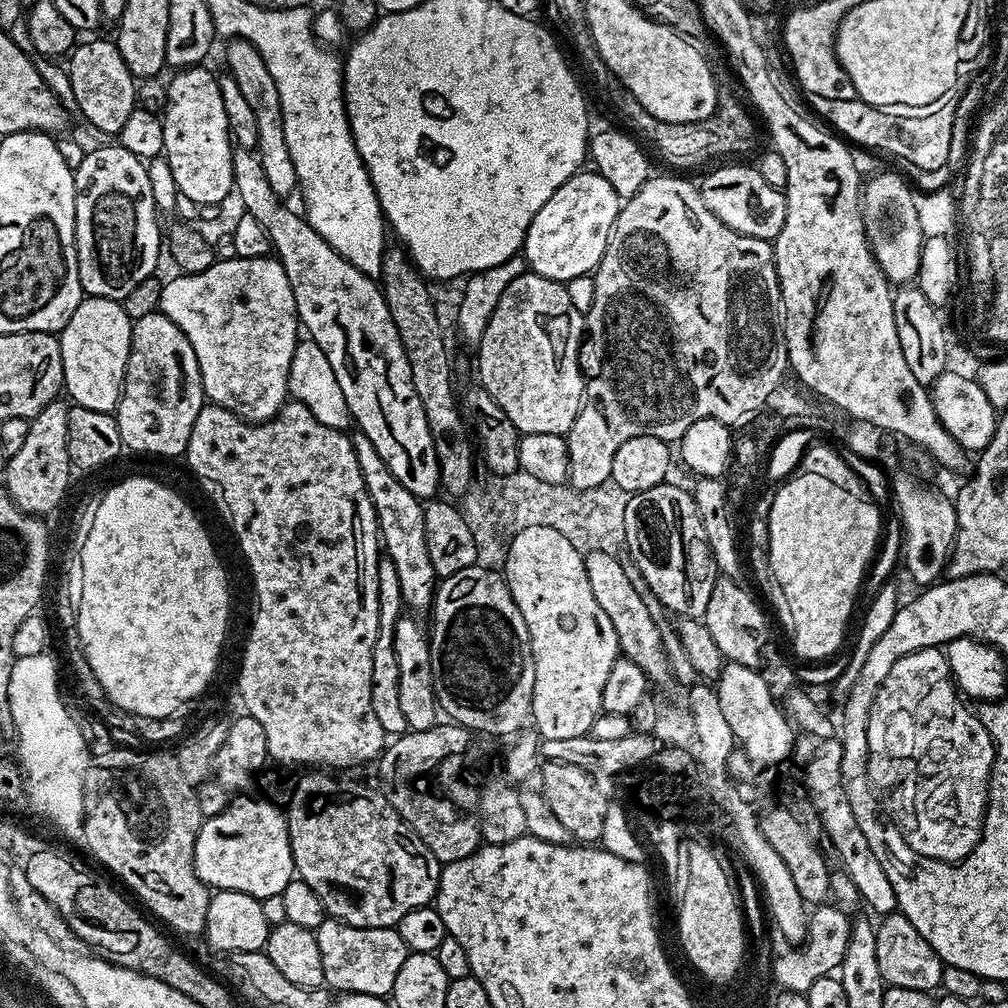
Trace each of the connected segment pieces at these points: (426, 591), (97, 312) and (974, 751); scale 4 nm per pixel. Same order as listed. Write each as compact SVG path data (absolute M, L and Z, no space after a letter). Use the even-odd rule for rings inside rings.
M356 434L356 436L351 437L351 441L352 448L356 451L356 457L358 458L358 466L362 470L364 485L376 511L376 527L380 534L383 551L386 553L387 560L394 562L394 570L398 570L398 586L402 586L404 608L411 610L413 613L427 613L431 609L432 601L436 599L438 577L434 566L430 566L430 550L426 550L424 504L414 494L410 494L410 490L406 490L406 486L402 486L402 482L398 482L398 478L394 478L388 464L382 462L378 450L374 450L370 438L366 438L363 434Z
M88 296L81 300L74 314L70 314L70 322L66 322L66 326L58 335L64 371L63 391L72 395L73 405L99 412L115 413L116 405L120 402L120 390L124 387L124 375L132 345L133 323L134 321L126 314L121 301L101 296Z
M923 648L914 654L906 654L906 658L898 658L894 662L894 670L886 674L886 682L882 682L876 704L870 714L870 726L868 727L868 763L871 771L880 775L880 780L892 791L892 804L896 807L895 819L898 827L903 832L908 845L918 854L922 854L931 860L943 860L945 862L959 862L972 853L974 846L979 842L984 832L984 822L990 807L988 801L988 783L992 780L992 767L997 767L997 750L991 732L983 725L982 720L971 708L964 705L965 697L958 691L958 685L952 675L951 666L948 664L947 655L940 648Z

